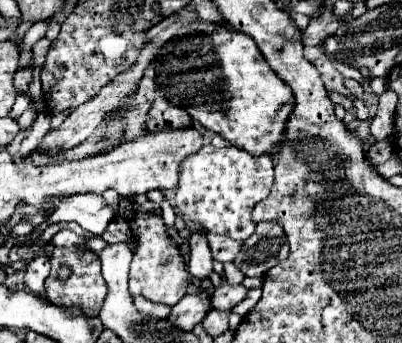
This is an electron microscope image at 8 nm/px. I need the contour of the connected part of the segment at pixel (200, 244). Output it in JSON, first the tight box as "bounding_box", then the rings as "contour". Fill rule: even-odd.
{"bounding_box":[188,230,214,278],"contour":[[[194,230],[190,236],[190,262],[188,262],[190,274],[196,278],[206,278],[212,272],[212,262],[214,258],[210,254],[206,234],[202,234],[200,230]]]}

